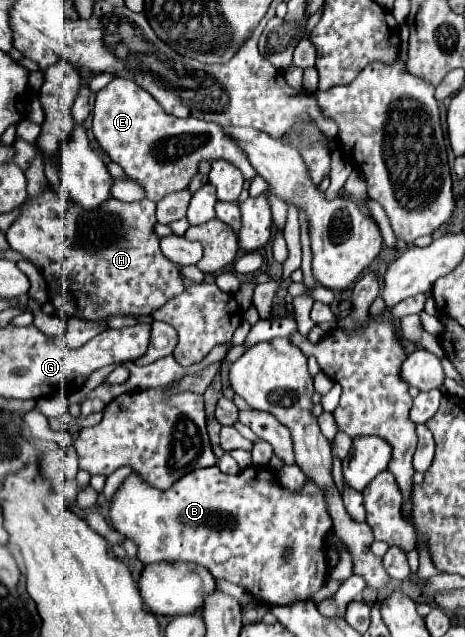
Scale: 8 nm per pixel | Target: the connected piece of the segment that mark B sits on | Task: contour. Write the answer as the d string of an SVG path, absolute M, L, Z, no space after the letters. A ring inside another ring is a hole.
M217 466L201 468L177 480L167 492L159 492L145 484L137 474L131 474L113 498L111 524L119 534L137 544L137 560L141 560L141 564L201 564L215 578L245 588L253 598L265 604L313 600L329 578L325 534L333 524L329 520L329 510L325 508L325 492L321 492L321 488L309 478L301 490L289 492L265 466L249 466L239 474L225 474ZM285 548L291 548L289 560L283 560Z

